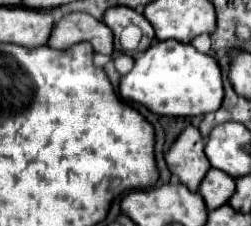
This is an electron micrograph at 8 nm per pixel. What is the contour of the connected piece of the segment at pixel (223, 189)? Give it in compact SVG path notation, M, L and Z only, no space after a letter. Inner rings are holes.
M209 169L199 185L199 193L207 209L215 209L227 203L233 191L235 191L235 179L227 177L227 173L219 173L219 169Z

